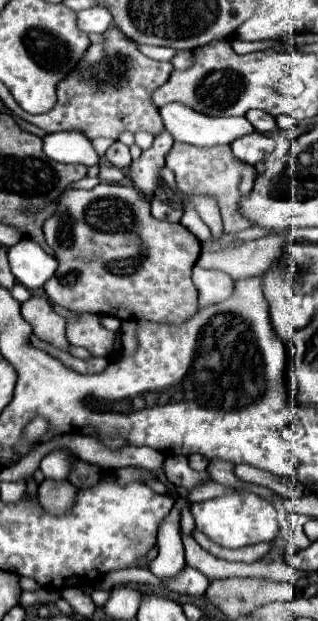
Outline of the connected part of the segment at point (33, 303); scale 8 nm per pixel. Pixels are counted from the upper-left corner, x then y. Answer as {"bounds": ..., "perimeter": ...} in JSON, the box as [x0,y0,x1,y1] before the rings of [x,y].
{"bounds":[22,296,70,352],"perimeter":[[[34,296],[28,302],[24,302],[22,318],[32,326],[34,334],[42,342],[48,342],[64,352],[70,350],[70,342],[66,338],[66,320],[52,310],[48,300]]]}

